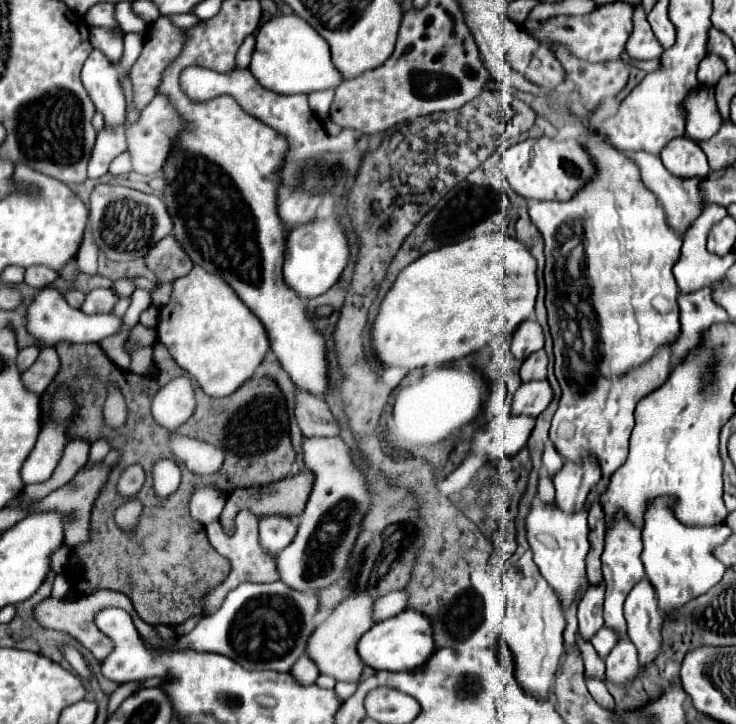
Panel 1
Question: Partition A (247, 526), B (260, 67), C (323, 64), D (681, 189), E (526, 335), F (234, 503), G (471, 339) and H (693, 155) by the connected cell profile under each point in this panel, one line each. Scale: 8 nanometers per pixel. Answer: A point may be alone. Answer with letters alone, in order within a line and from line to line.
A
B C
D
E
F
G
H

